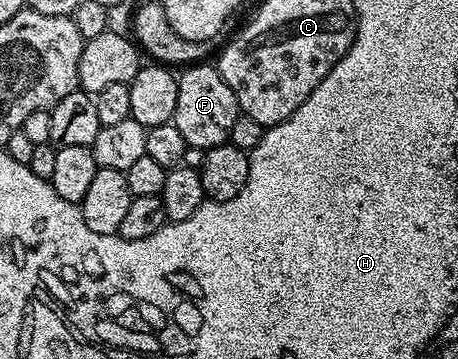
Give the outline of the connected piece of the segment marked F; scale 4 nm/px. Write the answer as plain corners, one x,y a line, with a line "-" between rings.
191,64
178,74
178,91
176,92
176,112
174,126
180,128
187,146
195,146
204,151
214,146
224,146
229,143
232,124
236,124
239,116
238,101
224,84
217,65

